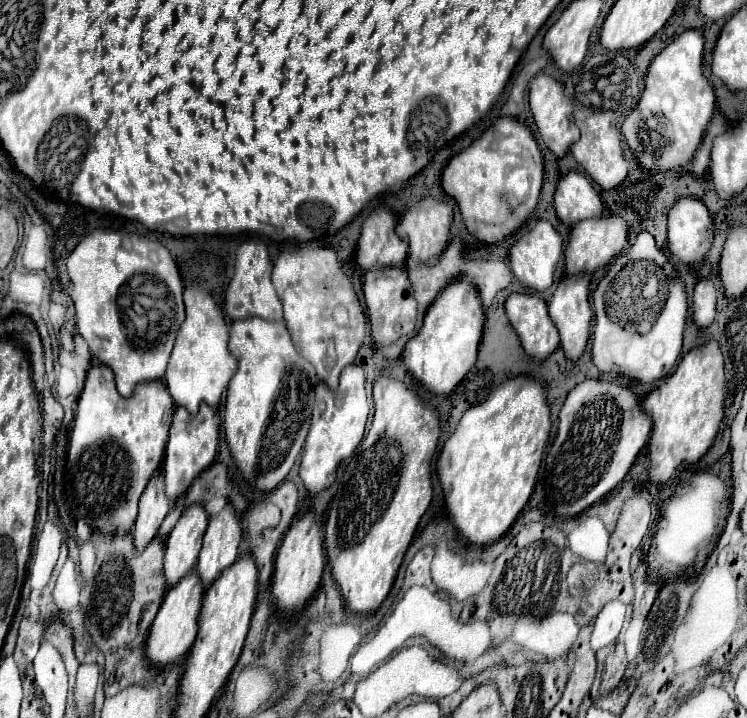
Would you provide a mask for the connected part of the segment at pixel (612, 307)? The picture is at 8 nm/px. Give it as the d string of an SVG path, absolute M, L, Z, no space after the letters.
M640 232L636 242L612 260L594 292L594 312L592 362L598 370L654 382L674 368L682 354L688 298L672 254L656 246L650 232Z

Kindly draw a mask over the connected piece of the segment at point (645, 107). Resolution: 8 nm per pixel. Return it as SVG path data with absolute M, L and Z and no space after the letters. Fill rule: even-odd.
M684 30L672 44L668 44L650 64L646 74L646 88L638 102L638 108L626 116L622 124L624 138L638 162L648 170L684 170L700 136L708 126L716 110L714 86L702 72L704 56L704 36L698 30ZM644 130L658 136L644 136Z

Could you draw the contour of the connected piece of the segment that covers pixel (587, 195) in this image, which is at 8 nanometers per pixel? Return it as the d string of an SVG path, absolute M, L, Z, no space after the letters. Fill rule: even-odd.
M570 170L558 180L554 192L554 208L558 218L568 224L576 224L584 218L600 216L604 212L604 204L598 192L578 170Z

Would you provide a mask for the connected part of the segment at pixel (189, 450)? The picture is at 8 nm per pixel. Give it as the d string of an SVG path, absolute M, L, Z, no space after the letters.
M202 404L198 414L190 414L184 406L178 406L174 412L174 420L170 426L170 440L164 456L164 478L166 478L166 494L170 500L176 500L180 494L188 490L196 474L208 468L218 452L218 416L216 410L208 404Z

